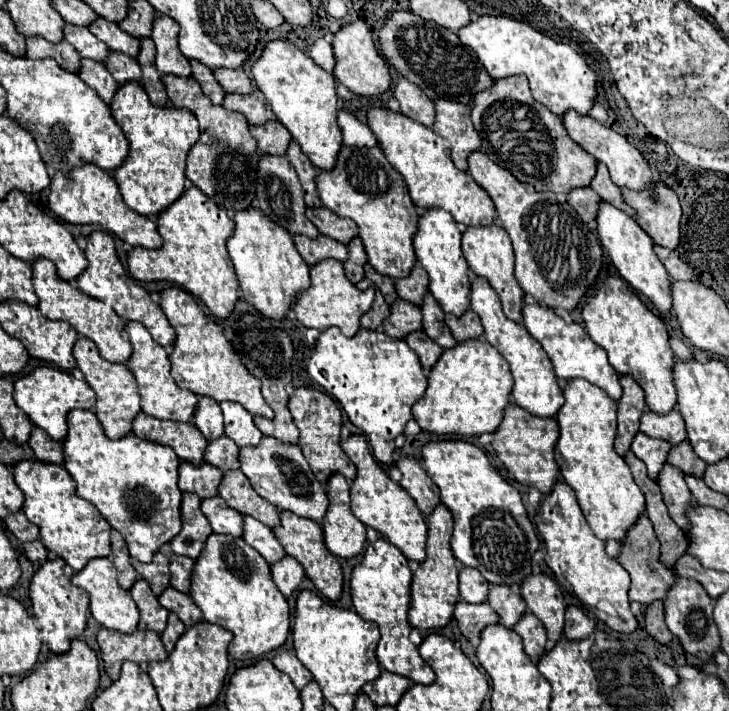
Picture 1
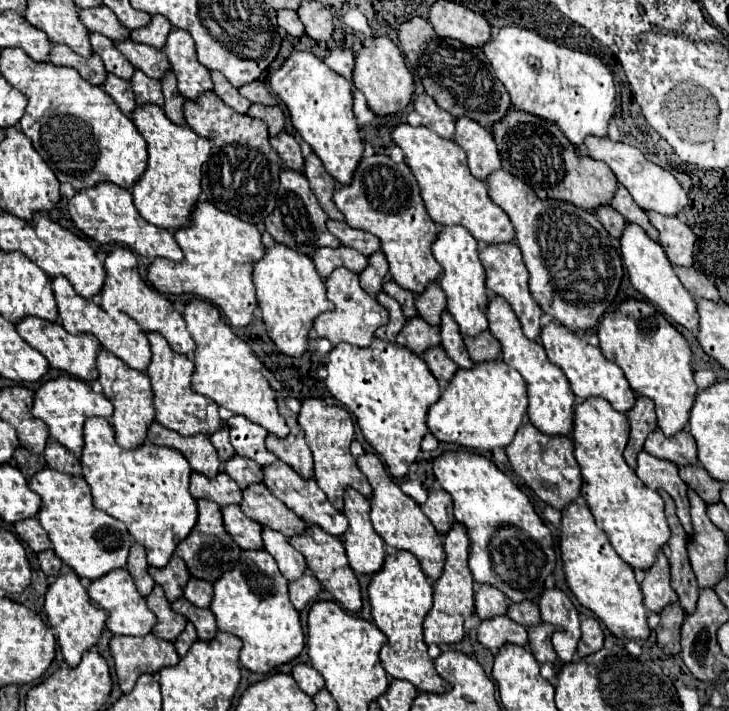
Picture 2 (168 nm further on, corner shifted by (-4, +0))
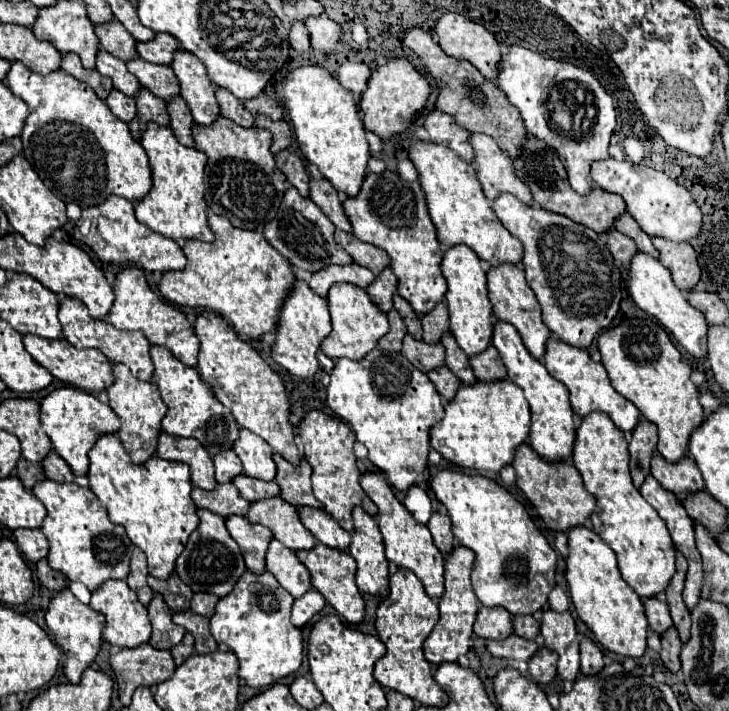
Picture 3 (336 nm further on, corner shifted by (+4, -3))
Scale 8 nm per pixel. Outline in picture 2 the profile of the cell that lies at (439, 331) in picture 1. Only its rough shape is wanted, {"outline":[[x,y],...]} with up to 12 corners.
{"outline":[[449,312],[441,318],[441,340],[459,368],[473,368],[457,322]]}

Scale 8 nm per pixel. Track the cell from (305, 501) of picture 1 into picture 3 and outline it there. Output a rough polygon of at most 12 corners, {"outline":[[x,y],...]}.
{"outline":[[297,507],[313,537],[345,551],[351,535],[331,515],[315,507]]}

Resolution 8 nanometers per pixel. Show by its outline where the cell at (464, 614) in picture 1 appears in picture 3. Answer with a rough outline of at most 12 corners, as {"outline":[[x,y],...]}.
{"outline":[[511,633],[491,639],[485,647],[495,657],[527,661],[537,651],[535,641]]}

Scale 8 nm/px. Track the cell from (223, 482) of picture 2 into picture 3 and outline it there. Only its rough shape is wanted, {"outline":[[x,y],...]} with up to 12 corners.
{"outline":[[233,483],[213,491],[193,487],[193,501],[221,517],[245,515],[245,501]]}

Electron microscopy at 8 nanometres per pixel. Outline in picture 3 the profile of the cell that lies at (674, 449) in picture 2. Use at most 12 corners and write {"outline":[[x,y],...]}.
{"outline":[[653,453],[651,475],[683,501],[705,487],[695,461]]}

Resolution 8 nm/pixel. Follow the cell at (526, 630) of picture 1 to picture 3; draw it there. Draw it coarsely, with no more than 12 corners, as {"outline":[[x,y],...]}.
{"outline":[[541,645],[529,659],[537,683],[557,673],[557,653]]}

